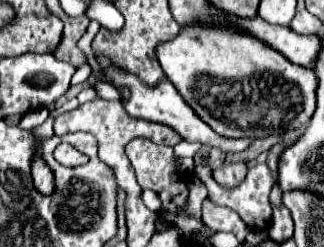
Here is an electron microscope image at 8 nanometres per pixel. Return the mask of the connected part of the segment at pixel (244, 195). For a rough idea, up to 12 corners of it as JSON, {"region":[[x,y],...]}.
{"region":[[197,159],[209,197],[251,229],[271,225],[271,169],[257,163],[245,181],[223,191]]}

